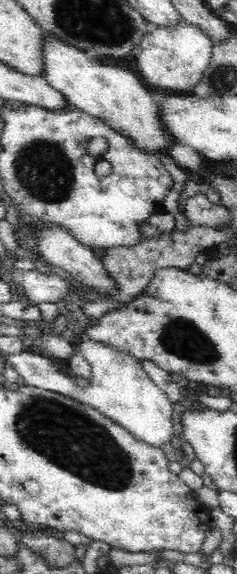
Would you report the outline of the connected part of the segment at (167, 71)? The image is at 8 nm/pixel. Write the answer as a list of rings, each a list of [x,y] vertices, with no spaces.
[[[182,19],[178,24],[168,25],[167,27],[157,27],[153,32],[146,33],[138,46],[135,53],[136,62],[138,62],[138,69],[140,69],[140,79],[148,88],[159,90],[167,93],[174,94],[188,94],[192,92],[192,88],[198,85],[202,80],[208,66],[211,64],[212,59],[212,40],[210,37],[194,25]]]

